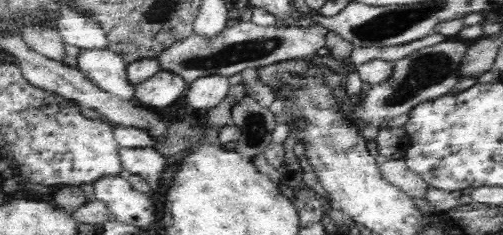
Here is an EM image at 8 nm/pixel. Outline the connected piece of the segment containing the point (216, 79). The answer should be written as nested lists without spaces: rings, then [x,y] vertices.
[[[205,75],[192,81],[185,93],[187,103],[196,111],[204,111],[215,107],[230,88],[228,77],[221,75]]]

